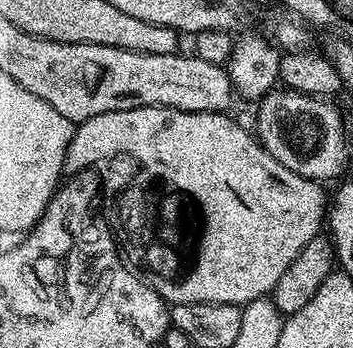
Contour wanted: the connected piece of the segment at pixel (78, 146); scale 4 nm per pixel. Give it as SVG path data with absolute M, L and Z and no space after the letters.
M132 107L128 111L104 111L104 115L92 115L92 119L81 122L75 128L72 143L68 145L62 172L66 175L81 174L83 172L81 169L104 162L106 153L119 153L119 151L134 153L134 157L142 157L142 161L146 161L146 165L154 165L157 169L162 169L162 173L166 173L166 178L178 181L178 185L182 185L182 189L190 189L190 193L194 193L194 197L198 197L198 201L202 201L202 209L206 209L206 242L202 244L202 257L198 257L198 273L194 273L194 277L190 277L190 281L186 281L186 285L168 287L165 297L167 302L176 305L180 303L228 303L241 307L250 301L273 294L276 283L280 283L280 275L284 275L284 271L288 271L288 267L294 262L296 255L300 255L300 251L304 251L307 243L313 237L319 236L321 229L318 228L321 225L323 228L324 218L328 213L328 193L322 190L325 188L319 182L309 181L307 177L301 177L288 171L288 167L284 167L284 163L272 159L272 155L262 146L257 136L251 130L249 133L248 130L241 129L226 113L185 113L168 107Z

